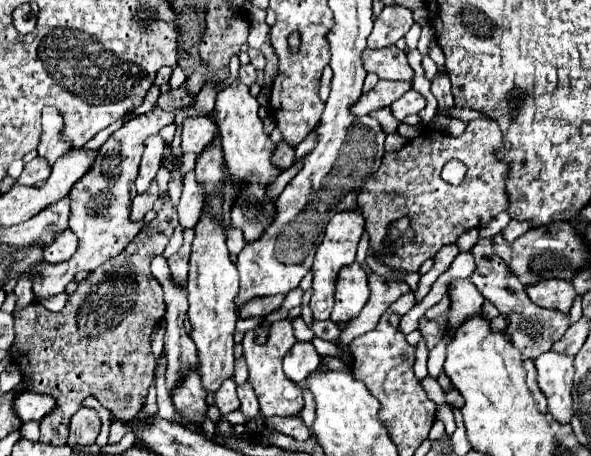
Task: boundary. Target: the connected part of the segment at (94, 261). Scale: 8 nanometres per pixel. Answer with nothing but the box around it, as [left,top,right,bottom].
[30,108,176,298]

